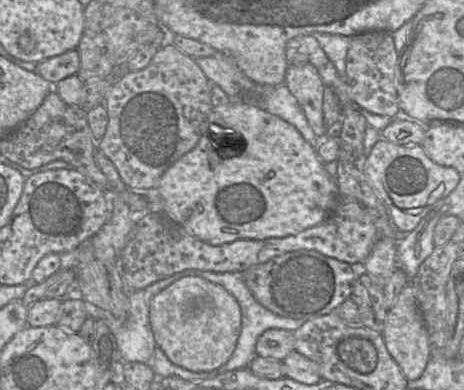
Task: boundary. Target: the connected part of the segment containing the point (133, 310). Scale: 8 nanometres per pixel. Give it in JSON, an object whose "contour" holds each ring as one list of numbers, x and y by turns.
{"contour":[[185,270,172,276,159,280,139,291,132,292,129,299,129,315,125,321,119,321,114,317,107,317,105,322,116,337,117,345,124,362,139,362,149,364,157,346,150,324,150,304,152,299,167,286,180,278,189,275,192,270]]}

